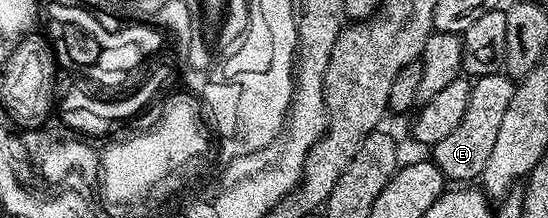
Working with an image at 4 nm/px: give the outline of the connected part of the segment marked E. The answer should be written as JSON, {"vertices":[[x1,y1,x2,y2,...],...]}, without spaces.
{"vertices":[[507,74,481,75,472,83,470,105,466,105,466,113,462,122,430,149,431,162,436,164,445,180,453,184,464,185,469,181,479,180,486,169,486,160,494,149,494,141,498,141,498,129,502,126,502,117,510,105,510,97,514,97,516,83]]}

